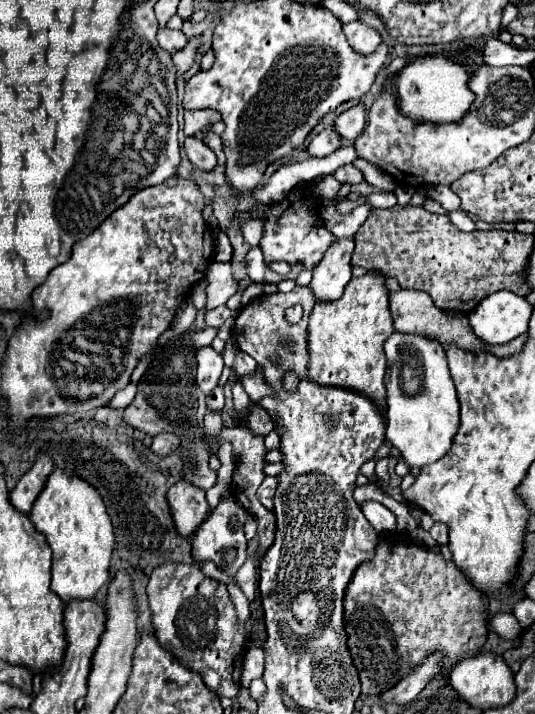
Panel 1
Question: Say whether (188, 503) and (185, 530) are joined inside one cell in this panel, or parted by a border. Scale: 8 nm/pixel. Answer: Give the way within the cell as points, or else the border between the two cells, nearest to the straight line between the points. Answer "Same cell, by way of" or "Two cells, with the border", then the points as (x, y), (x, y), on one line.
Same cell, by way of (188, 517)

